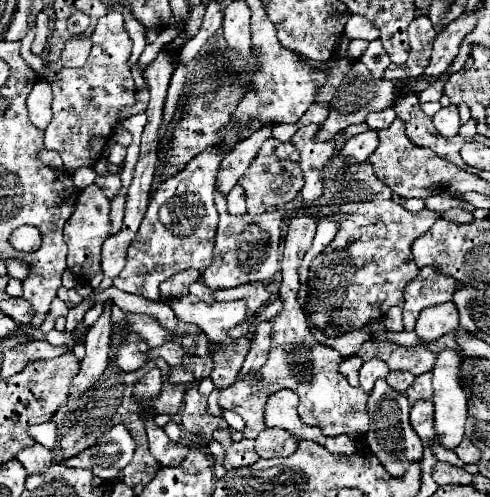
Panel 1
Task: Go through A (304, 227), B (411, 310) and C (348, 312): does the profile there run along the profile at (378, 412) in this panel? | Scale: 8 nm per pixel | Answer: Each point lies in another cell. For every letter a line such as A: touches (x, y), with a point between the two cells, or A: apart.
A: touches (368, 416)
B: apart
C: apart

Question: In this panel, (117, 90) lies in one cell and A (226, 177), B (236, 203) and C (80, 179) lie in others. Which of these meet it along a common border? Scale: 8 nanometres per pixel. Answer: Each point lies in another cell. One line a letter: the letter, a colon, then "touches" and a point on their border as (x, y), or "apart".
A: apart
B: apart
C: touches (79, 167)

